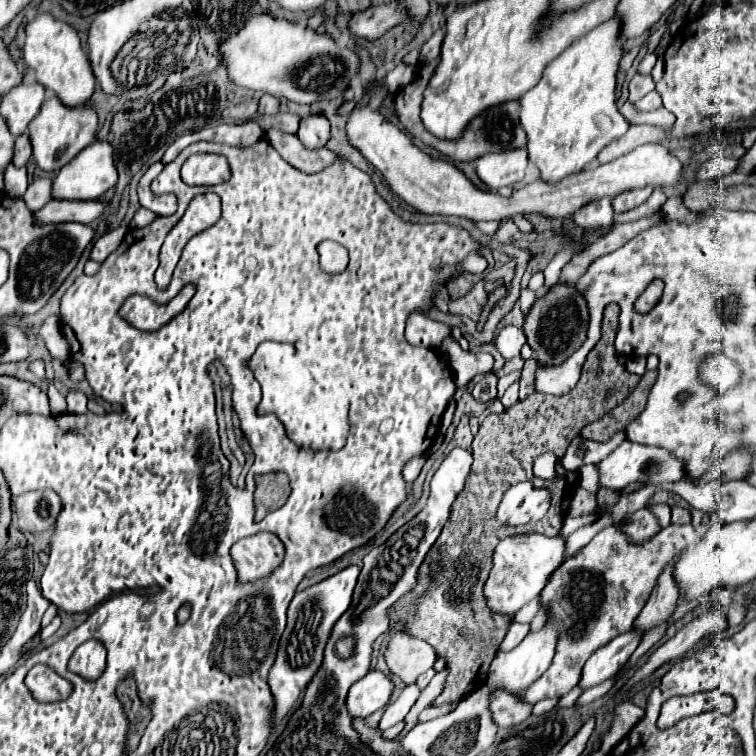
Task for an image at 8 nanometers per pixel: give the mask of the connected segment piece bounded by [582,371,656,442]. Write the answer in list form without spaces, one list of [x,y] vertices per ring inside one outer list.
[[[646,371],[642,381],[638,383],[634,393],[626,401],[622,401],[618,407],[614,407],[614,411],[606,413],[600,421],[583,428],[584,439],[604,442],[609,440],[614,433],[624,431],[626,425],[630,421],[634,421],[646,409],[646,401],[648,401],[648,395],[650,395],[650,389],[654,383],[656,383],[656,371]]]

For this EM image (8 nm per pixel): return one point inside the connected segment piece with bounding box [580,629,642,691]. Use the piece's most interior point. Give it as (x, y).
(608, 660)

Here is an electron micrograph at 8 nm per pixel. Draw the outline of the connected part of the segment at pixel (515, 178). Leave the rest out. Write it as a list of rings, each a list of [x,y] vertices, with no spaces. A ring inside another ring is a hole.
[[[526,149],[486,153],[476,159],[476,173],[492,191],[496,191],[504,185],[520,183],[524,179],[526,165],[528,165]]]

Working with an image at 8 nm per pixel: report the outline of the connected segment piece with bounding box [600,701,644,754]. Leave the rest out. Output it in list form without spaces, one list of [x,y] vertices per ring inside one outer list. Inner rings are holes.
[[[624,701],[622,705],[618,705],[614,713],[616,713],[616,719],[612,723],[612,729],[604,737],[600,747],[600,750],[604,751],[605,754],[610,753],[630,733],[630,729],[644,717],[644,709],[632,705],[630,701]]]

